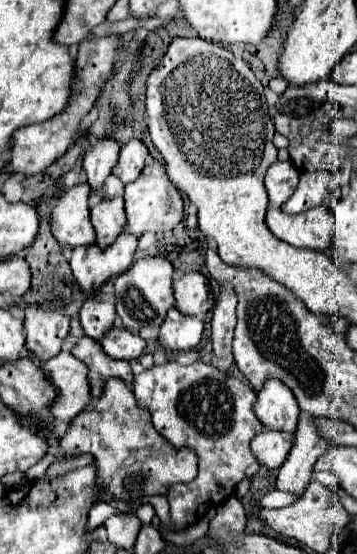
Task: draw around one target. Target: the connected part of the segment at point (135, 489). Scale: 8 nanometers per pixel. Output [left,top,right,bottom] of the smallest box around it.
[60,378,198,502]

